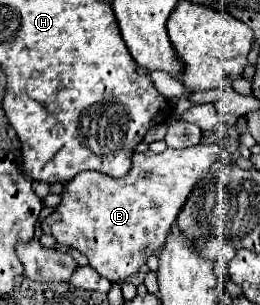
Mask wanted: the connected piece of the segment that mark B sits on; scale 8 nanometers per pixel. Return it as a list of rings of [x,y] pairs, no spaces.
[[[199,143],[185,149],[169,147],[159,155],[151,151],[135,153],[131,171],[119,179],[97,171],[81,171],[67,183],[55,213],[41,223],[43,233],[53,233],[61,245],[79,249],[101,277],[125,281],[145,265],[149,255],[163,247],[193,185],[197,185],[217,161],[235,165],[233,157],[221,145]]]

